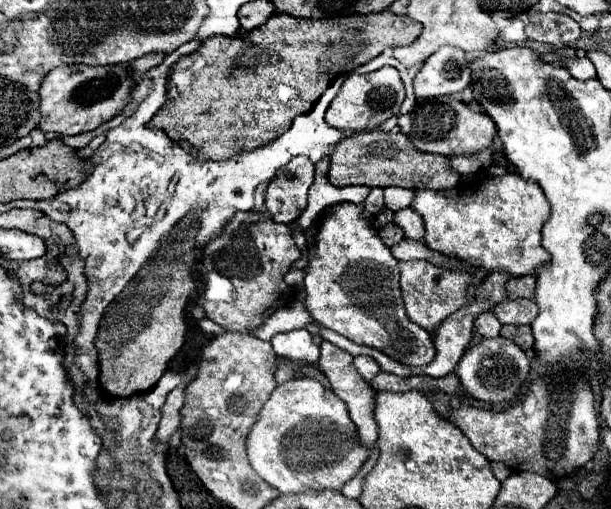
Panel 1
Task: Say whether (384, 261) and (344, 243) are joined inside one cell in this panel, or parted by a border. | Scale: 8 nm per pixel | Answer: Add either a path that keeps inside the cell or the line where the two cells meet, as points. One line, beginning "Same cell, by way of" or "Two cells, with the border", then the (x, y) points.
Same cell, by way of (374, 252), (353, 241)

